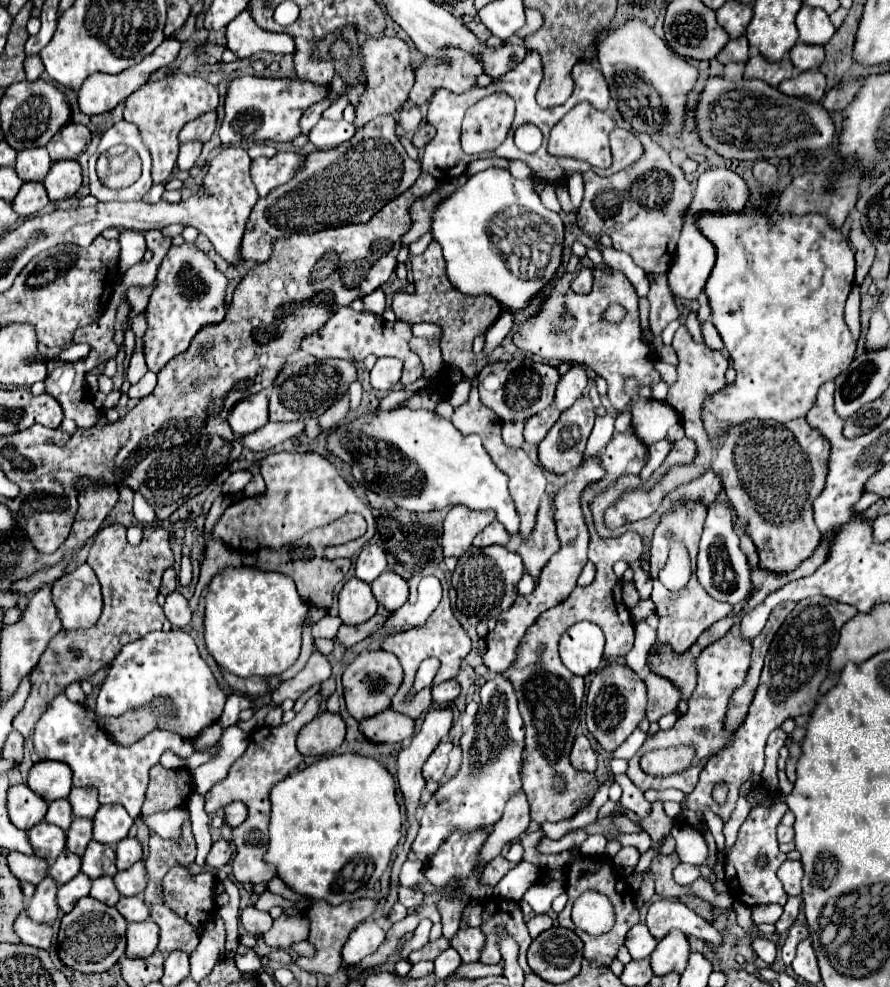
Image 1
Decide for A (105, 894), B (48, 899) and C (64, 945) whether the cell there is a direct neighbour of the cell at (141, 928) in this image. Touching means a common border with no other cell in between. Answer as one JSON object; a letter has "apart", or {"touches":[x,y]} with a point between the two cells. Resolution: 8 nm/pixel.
{"A":"apart","B":"apart","C":{"touches":[125,939]}}

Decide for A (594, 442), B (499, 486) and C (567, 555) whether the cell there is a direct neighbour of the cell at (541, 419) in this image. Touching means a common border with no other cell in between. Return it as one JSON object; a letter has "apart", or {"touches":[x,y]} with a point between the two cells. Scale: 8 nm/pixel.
{"A":"apart","B":"apart","C":"apart"}

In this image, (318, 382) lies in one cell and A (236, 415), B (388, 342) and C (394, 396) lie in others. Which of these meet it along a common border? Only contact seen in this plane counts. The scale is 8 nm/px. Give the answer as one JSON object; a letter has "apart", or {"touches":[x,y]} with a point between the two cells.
{"A":{"touches":[267,406]},"B":{"touches":[327,357]},"C":"apart"}

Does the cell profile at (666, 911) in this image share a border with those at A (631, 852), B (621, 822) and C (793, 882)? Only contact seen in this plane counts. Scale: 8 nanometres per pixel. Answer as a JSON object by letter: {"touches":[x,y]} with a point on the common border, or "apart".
{"A":"apart","B":"apart","C":"apart"}

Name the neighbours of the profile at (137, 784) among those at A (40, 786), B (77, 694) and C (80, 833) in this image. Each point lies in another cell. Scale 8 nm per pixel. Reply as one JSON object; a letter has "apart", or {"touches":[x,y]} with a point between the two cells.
{"A":{"touches":[61,762]},"B":{"touches":[71,700]},"C":"apart"}

